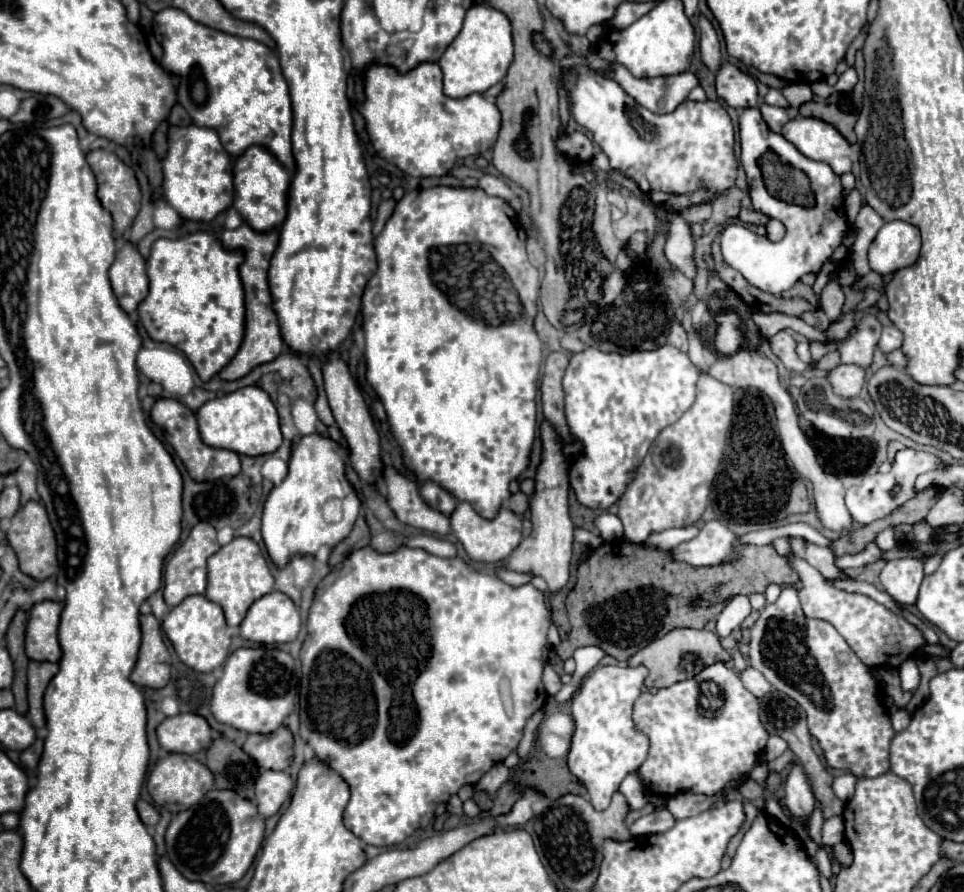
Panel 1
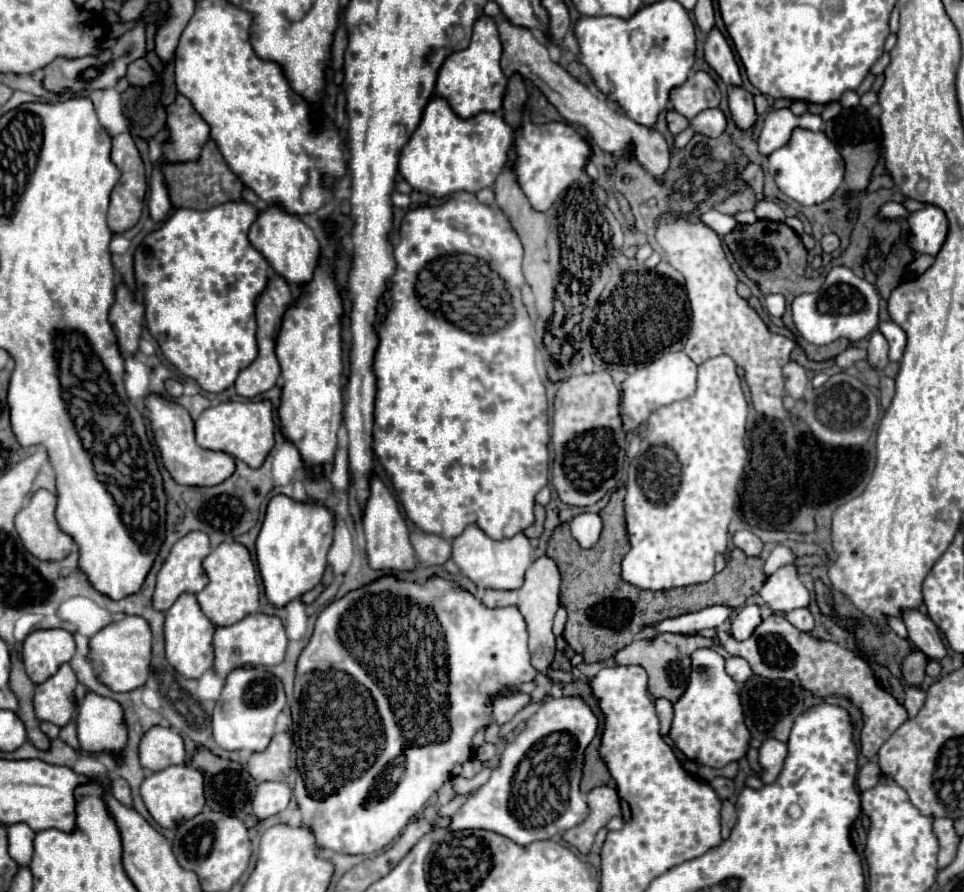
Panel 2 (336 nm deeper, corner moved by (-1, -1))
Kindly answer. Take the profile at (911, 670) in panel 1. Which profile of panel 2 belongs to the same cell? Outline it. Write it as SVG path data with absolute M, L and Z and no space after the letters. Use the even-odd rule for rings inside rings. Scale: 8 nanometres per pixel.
M808 607L792 609L790 613L786 613L786 619L788 619L794 627L798 627L798 629L802 629L802 631L812 631L812 629L816 627L816 621L814 621L814 617L812 617L812 613L810 613Z

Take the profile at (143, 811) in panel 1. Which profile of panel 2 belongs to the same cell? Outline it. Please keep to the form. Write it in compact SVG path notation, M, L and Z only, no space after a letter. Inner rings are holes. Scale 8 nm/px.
M112 779L112 795L126 807L132 807L132 797L130 797L130 787L124 779Z

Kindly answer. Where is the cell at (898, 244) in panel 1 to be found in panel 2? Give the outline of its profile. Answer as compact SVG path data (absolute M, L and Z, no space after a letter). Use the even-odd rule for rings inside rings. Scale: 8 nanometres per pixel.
M926 205L906 217L906 229L910 229L910 249L914 253L936 255L946 239L948 221L942 209Z

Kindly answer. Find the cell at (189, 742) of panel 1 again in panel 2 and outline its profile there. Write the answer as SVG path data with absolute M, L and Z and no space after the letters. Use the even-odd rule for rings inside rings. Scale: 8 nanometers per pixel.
M152 727L140 741L140 763L150 771L162 771L186 761L184 739L170 727Z

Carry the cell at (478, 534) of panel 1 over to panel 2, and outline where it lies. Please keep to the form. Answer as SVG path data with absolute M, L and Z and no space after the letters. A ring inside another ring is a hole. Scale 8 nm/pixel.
M468 525L464 533L452 541L452 559L476 587L518 589L524 581L526 569L532 563L532 547L524 533L494 541L482 529L478 529L478 525Z

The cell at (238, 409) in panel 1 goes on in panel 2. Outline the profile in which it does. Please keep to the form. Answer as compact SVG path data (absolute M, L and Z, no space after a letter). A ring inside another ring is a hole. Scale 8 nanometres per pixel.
M268 399L262 401L226 401L216 407L206 409L196 419L196 441L200 447L210 451L224 451L236 459L242 459L248 467L260 467L274 447L274 419L272 419L272 403Z

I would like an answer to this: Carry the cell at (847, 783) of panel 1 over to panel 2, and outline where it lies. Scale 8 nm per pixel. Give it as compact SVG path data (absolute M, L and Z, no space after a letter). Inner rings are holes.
M868 761L860 771L858 771L858 777L856 777L856 783L858 783L858 789L860 791L866 791L866 789L872 789L882 777L882 769L878 763L874 761Z

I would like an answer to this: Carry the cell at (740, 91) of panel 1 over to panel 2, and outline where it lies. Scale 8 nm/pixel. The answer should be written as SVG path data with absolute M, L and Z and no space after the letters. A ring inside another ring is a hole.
M716 27L708 33L706 45L704 45L704 55L706 55L706 63L720 75L720 79L726 85L730 85L730 87L742 85L734 53L732 53L728 41L724 39L724 35Z

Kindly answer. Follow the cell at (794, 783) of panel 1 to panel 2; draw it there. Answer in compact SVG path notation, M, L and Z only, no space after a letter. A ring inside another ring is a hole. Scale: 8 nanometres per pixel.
M766 739L760 747L760 765L762 773L760 779L762 783L770 783L778 779L778 773L782 771L782 765L786 761L786 743L776 741L776 739Z

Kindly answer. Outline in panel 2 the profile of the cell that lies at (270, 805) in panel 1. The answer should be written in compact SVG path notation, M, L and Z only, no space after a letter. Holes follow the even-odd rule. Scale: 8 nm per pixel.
M274 781L260 783L254 795L254 801L252 801L256 817L266 819L266 817L272 817L284 811L288 807L290 793L292 789L286 783L274 783Z

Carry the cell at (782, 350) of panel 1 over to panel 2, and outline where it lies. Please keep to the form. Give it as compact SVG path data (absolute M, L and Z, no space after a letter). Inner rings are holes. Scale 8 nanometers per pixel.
M788 361L784 365L784 387L788 391L788 395L792 395L794 399L800 399L804 395L804 389L808 385L808 373L806 369L796 363L796 361Z

